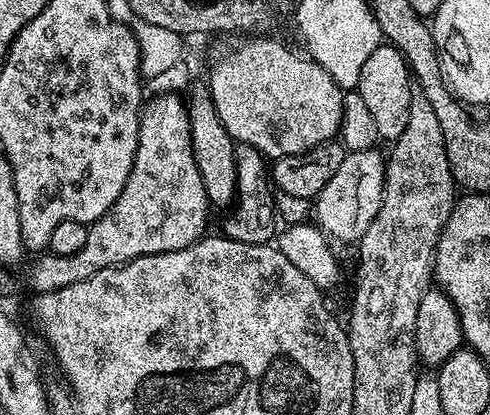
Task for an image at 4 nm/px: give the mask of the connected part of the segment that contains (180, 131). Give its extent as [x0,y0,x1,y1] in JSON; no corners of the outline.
[29,95,209,293]

